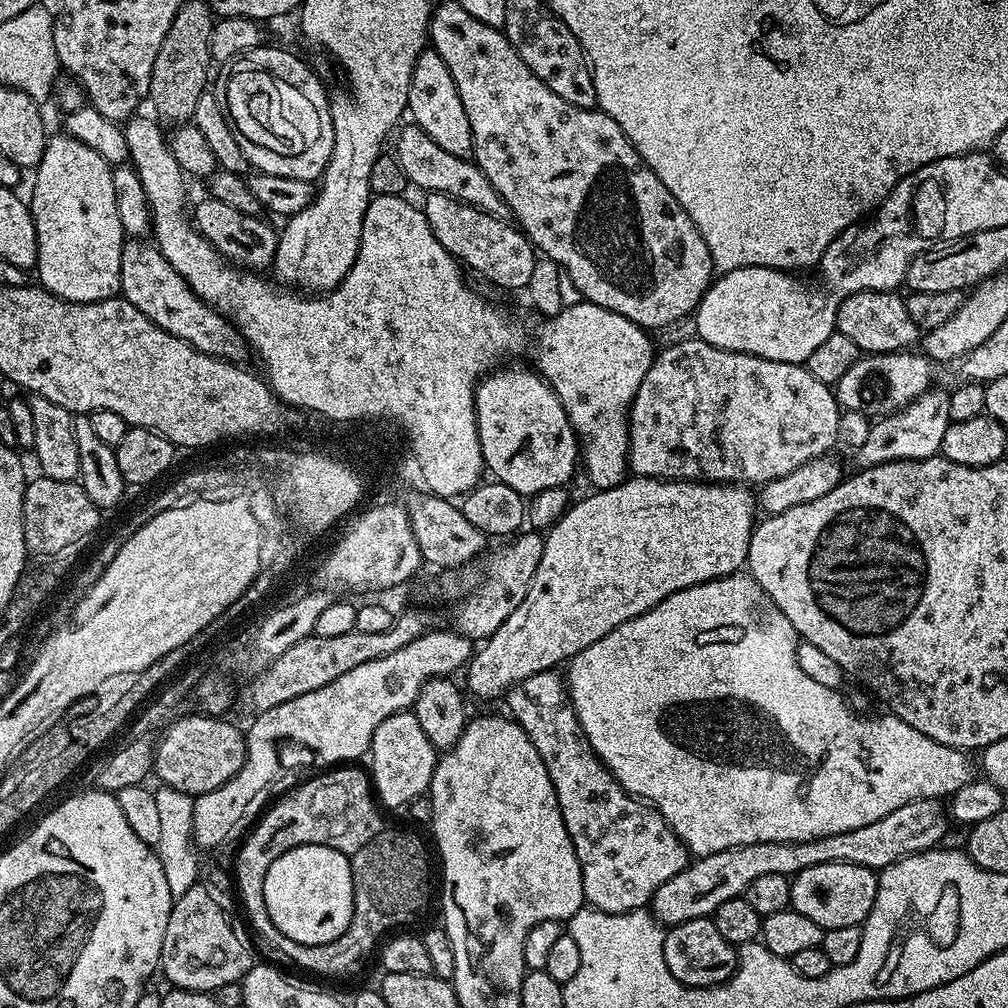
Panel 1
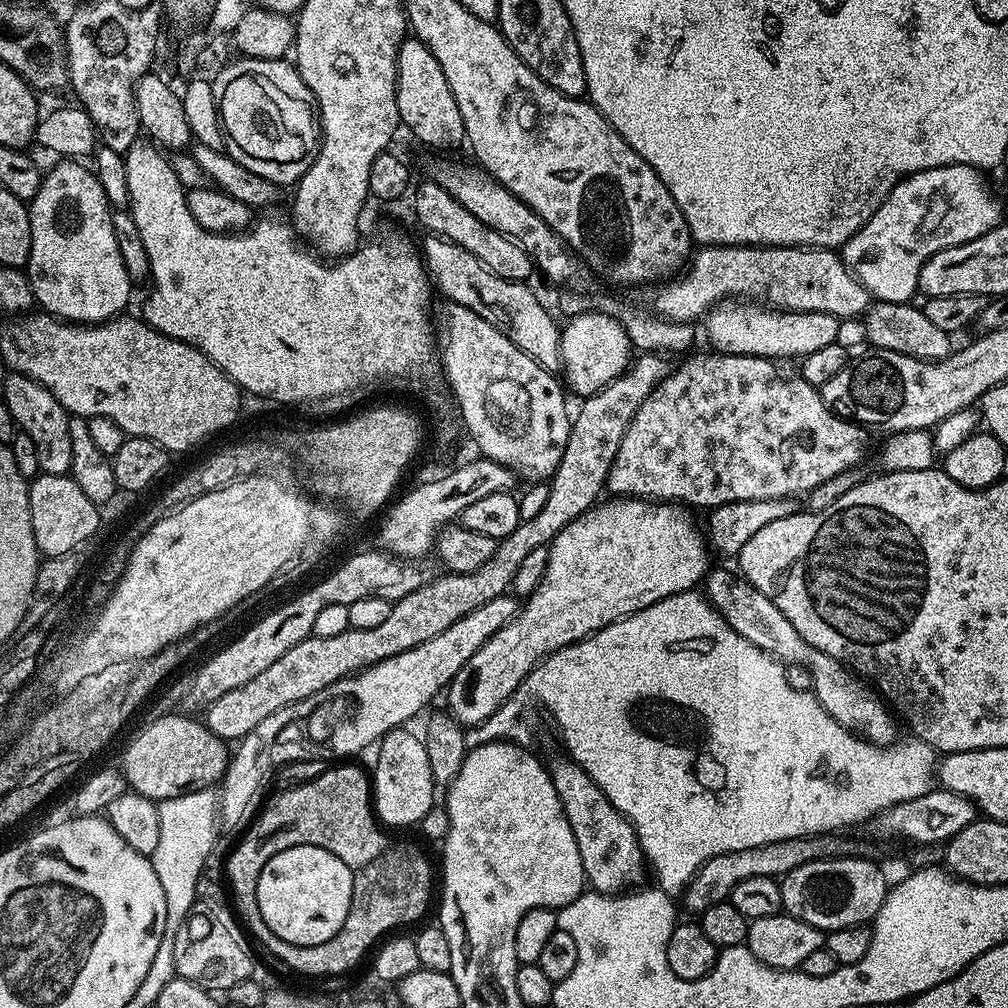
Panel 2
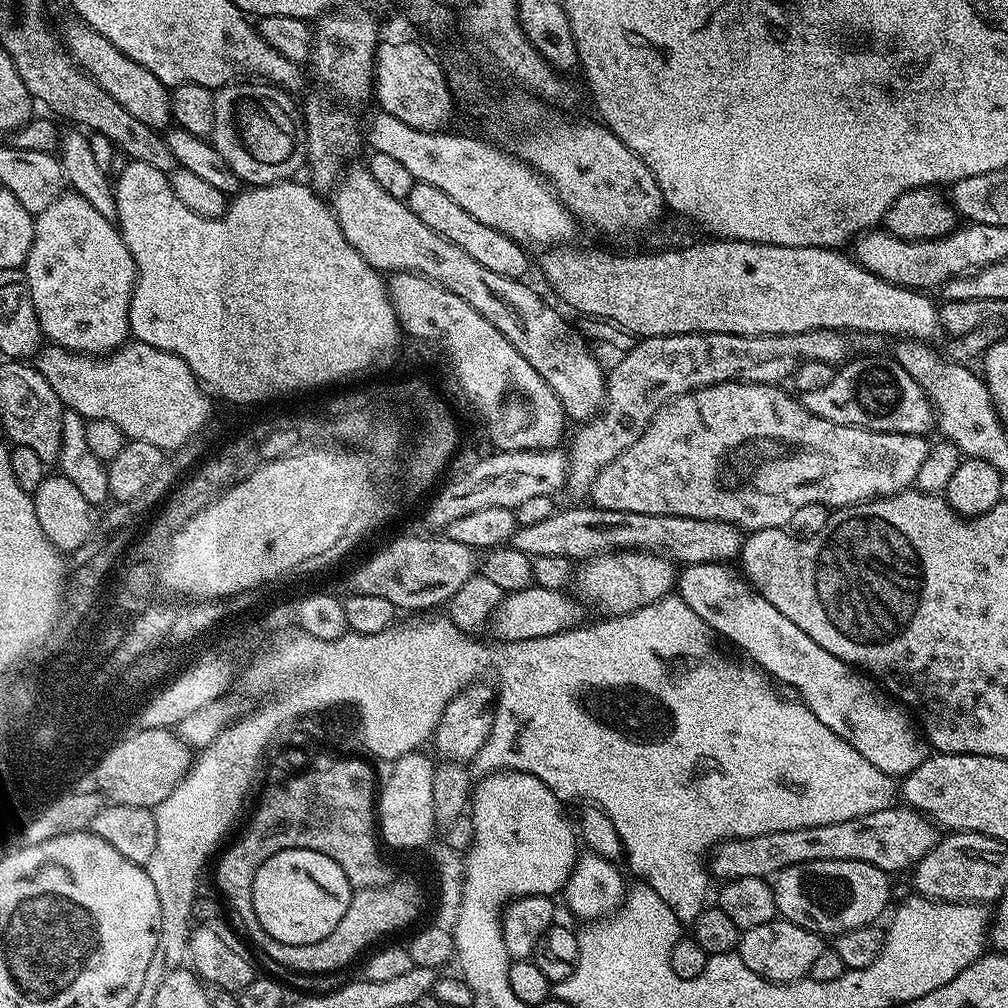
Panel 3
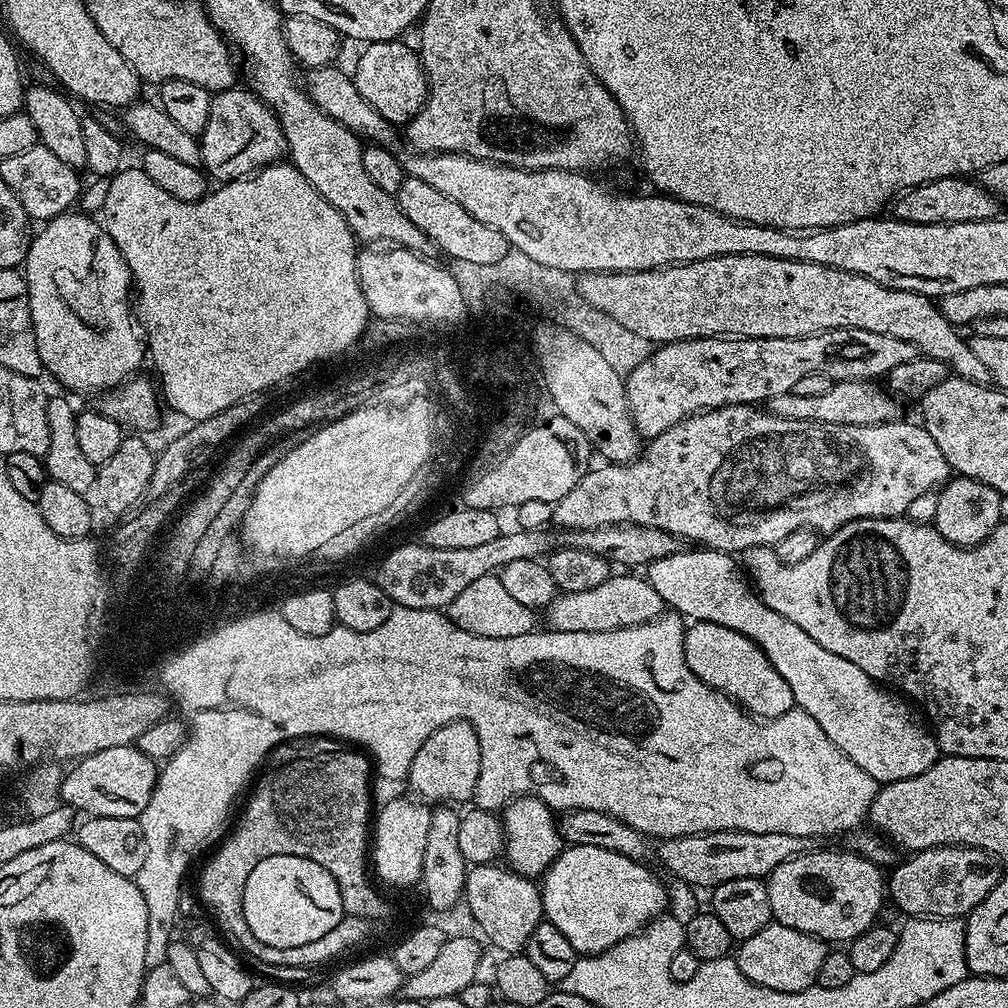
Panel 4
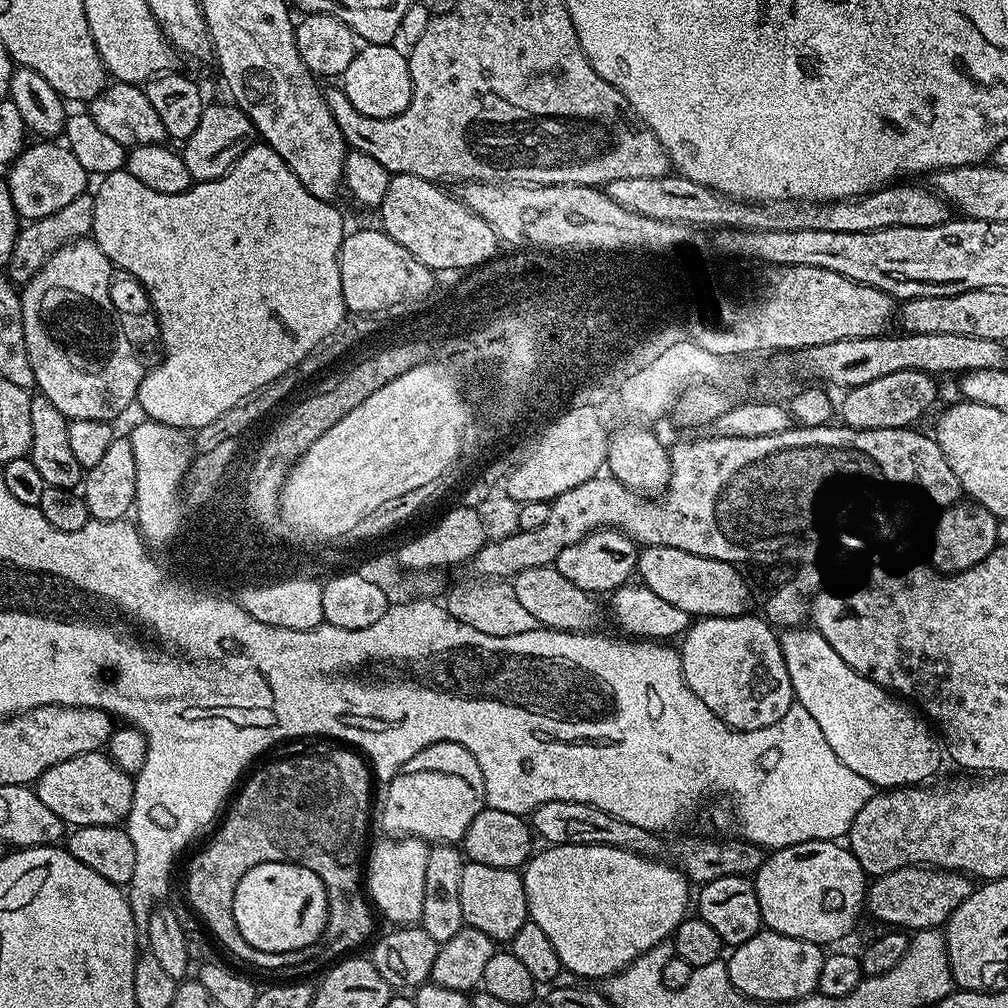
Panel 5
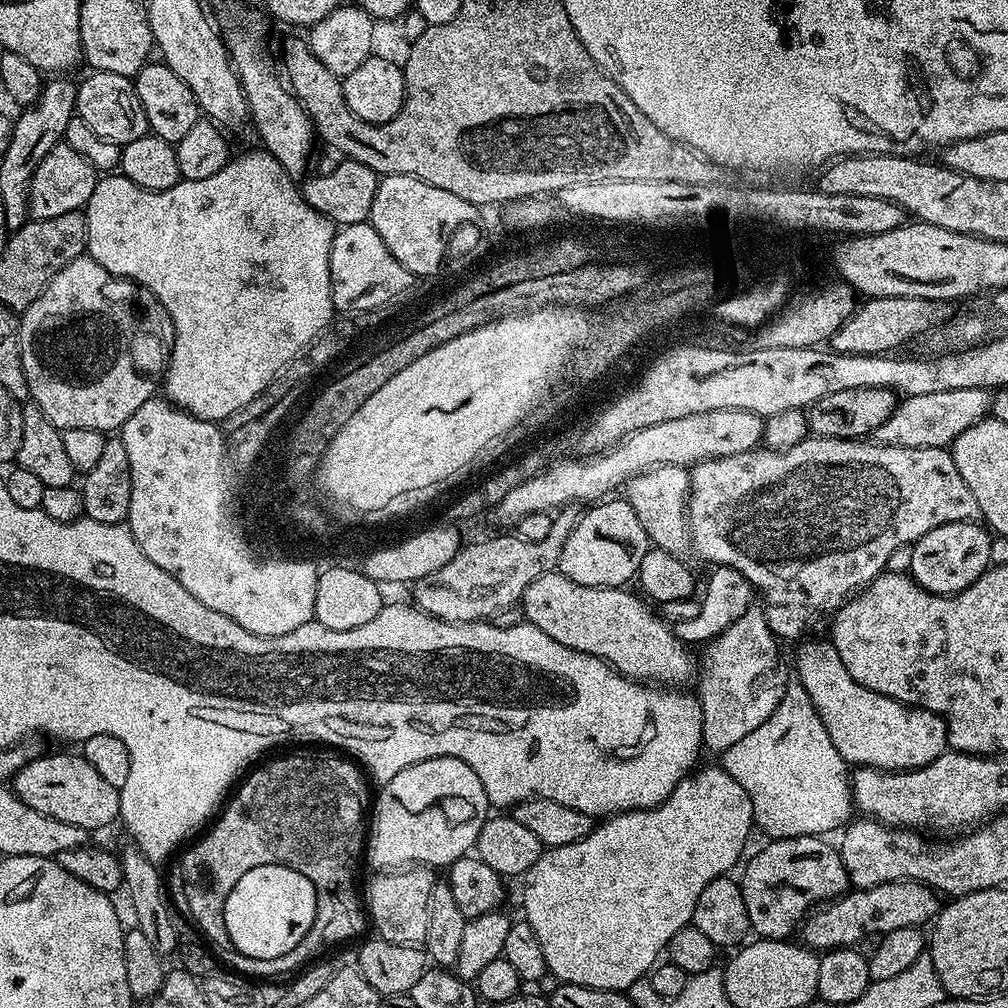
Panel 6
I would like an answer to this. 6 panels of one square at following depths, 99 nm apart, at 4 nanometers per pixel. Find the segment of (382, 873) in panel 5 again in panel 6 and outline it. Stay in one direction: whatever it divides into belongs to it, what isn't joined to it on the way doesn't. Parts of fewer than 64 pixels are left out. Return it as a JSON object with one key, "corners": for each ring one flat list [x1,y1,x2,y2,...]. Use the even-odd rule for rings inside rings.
{"corners":[[405,866,387,874,376,874,366,892,366,916,376,927,375,935,395,944,423,945,430,910,430,890,438,883,438,876,428,866]]}

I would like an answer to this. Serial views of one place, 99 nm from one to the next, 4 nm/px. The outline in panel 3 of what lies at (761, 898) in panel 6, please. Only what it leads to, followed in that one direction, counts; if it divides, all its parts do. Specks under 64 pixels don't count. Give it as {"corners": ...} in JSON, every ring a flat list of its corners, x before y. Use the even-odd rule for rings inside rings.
{"corners":[[807,860,789,868,783,868,774,877,774,898,777,913,783,919,794,922,811,932,839,934,858,926,876,924,888,904,889,873,878,866,861,860]]}

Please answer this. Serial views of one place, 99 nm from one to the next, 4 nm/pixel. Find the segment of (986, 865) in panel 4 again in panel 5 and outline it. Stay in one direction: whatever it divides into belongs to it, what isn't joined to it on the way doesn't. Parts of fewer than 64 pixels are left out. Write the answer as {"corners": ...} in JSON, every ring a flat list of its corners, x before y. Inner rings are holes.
{"corners":[[909,866,875,877,868,885,867,915,881,920,896,930,939,929,947,924,952,912,974,891,974,884,965,873,950,872,935,866]]}

